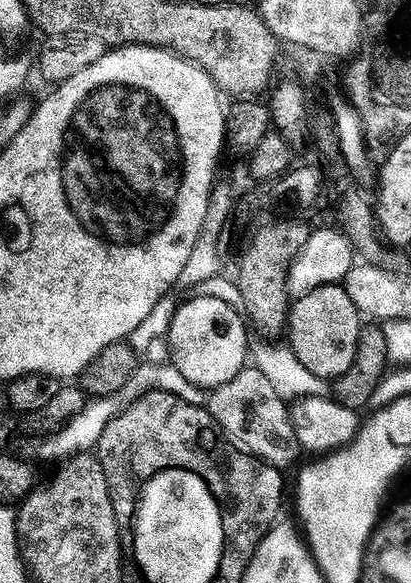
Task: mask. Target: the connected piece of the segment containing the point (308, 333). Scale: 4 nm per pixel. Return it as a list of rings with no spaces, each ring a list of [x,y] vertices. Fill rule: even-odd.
[[[343,285],[319,287],[307,296],[294,300],[289,314],[291,341],[289,347],[294,351],[297,360],[309,369],[310,373],[326,381],[338,381],[352,374],[359,357],[359,340],[363,338],[365,323],[362,323],[359,306],[351,300],[348,288]]]

